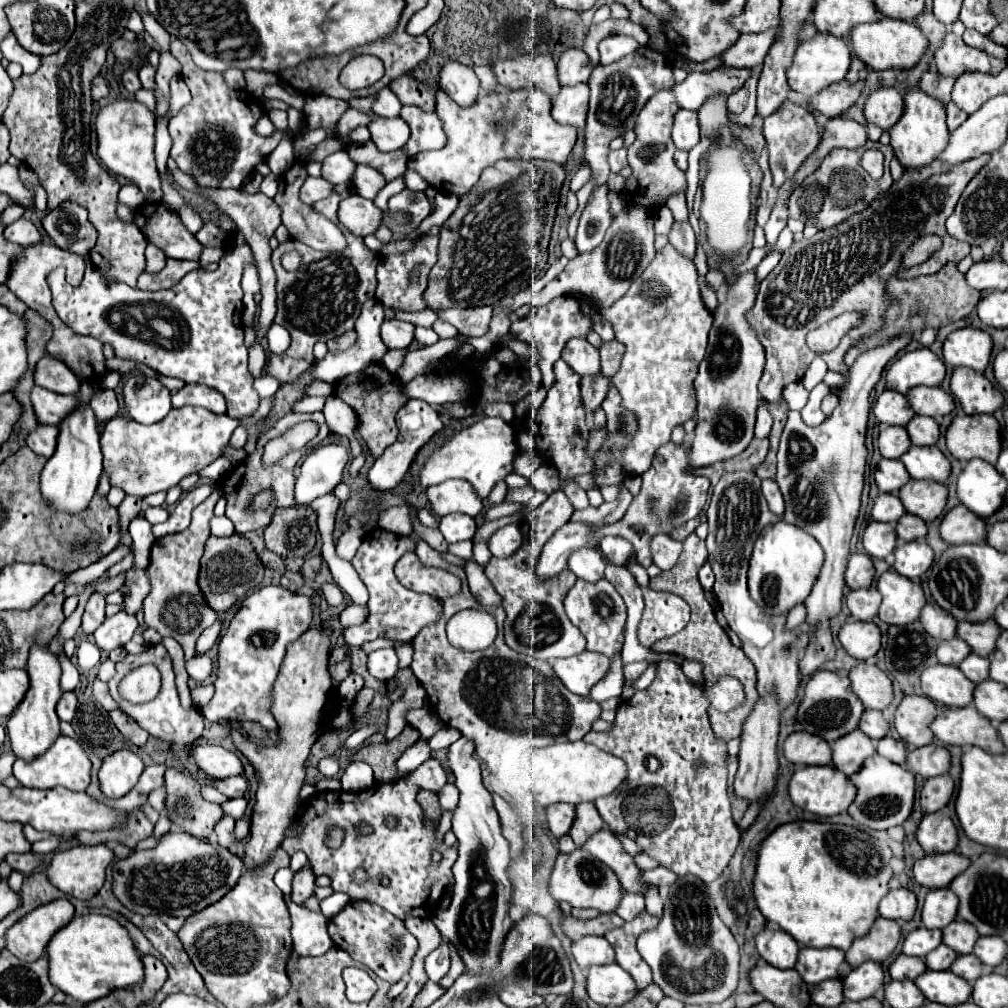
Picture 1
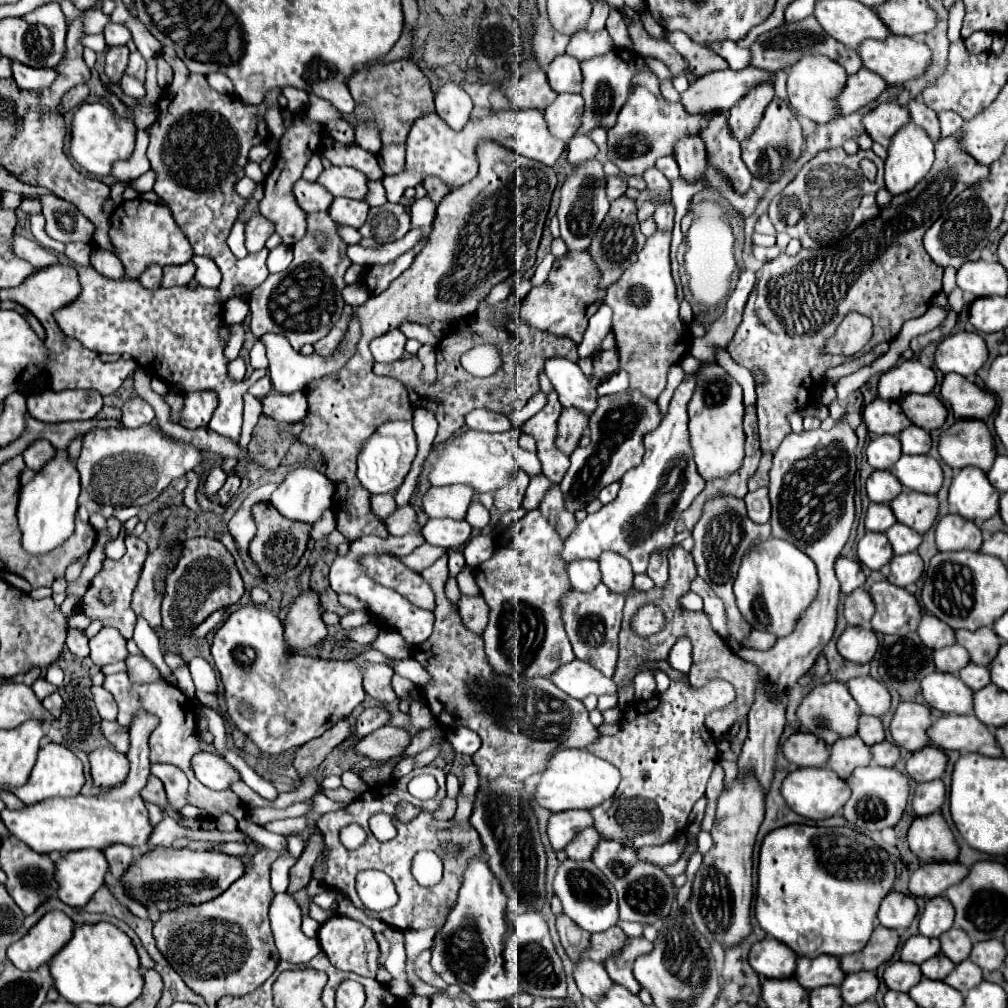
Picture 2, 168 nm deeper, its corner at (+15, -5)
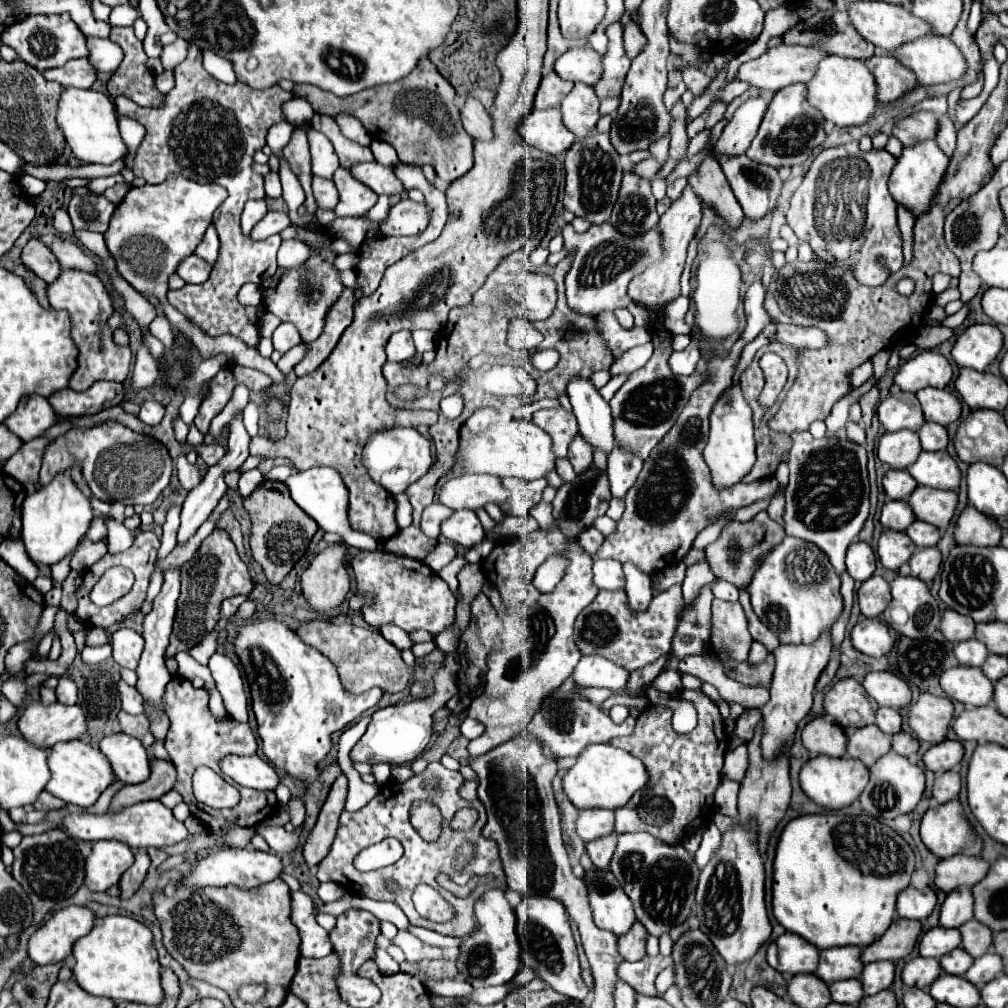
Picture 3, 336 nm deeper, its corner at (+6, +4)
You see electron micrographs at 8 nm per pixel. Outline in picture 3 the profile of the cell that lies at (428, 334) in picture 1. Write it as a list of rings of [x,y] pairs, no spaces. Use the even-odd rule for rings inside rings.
[[[415,330],[413,332],[413,340],[415,340],[415,346],[417,346],[419,354],[423,354],[427,350],[435,350],[435,332]]]

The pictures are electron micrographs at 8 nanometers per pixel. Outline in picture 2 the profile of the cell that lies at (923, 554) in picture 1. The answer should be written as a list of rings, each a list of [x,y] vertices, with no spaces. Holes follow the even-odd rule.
[[[916,551],[904,553],[904,555],[894,555],[890,561],[888,581],[898,587],[906,587],[906,585],[916,583],[918,577],[922,575],[922,571],[924,571],[924,563]]]

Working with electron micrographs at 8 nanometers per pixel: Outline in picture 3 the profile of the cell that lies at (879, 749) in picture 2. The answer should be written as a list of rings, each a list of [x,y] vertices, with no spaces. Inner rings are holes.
[[[899,732],[891,738],[891,746],[901,756],[911,756],[919,750],[919,740],[909,732]]]

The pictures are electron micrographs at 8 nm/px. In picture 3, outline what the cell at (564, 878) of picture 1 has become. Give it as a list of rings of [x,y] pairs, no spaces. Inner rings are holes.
[[[593,868],[583,876],[589,886],[589,902],[593,908],[593,918],[599,928],[623,936],[637,922],[633,904],[621,890],[621,884],[611,874],[611,870]]]

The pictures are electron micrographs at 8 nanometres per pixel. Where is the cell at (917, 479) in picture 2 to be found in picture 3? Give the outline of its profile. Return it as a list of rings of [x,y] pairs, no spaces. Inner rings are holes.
[[[921,452],[917,462],[907,468],[907,472],[923,486],[957,490],[961,482],[961,472],[957,462],[947,452]]]

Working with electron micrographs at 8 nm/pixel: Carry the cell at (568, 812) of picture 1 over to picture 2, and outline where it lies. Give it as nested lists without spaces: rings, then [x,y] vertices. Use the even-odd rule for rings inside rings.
[[[560,811],[560,813],[552,813],[548,819],[548,839],[554,851],[560,851],[562,847],[566,847],[572,837],[582,831],[584,827],[592,825],[592,817],[588,811]]]

